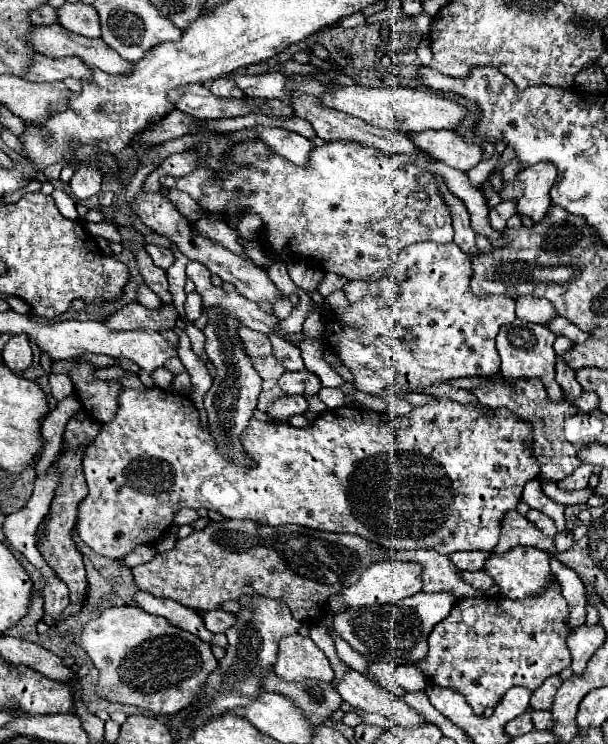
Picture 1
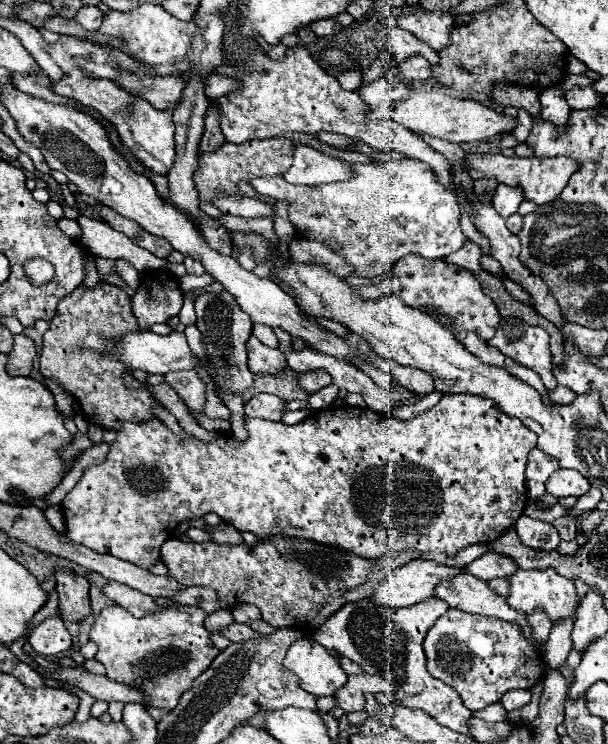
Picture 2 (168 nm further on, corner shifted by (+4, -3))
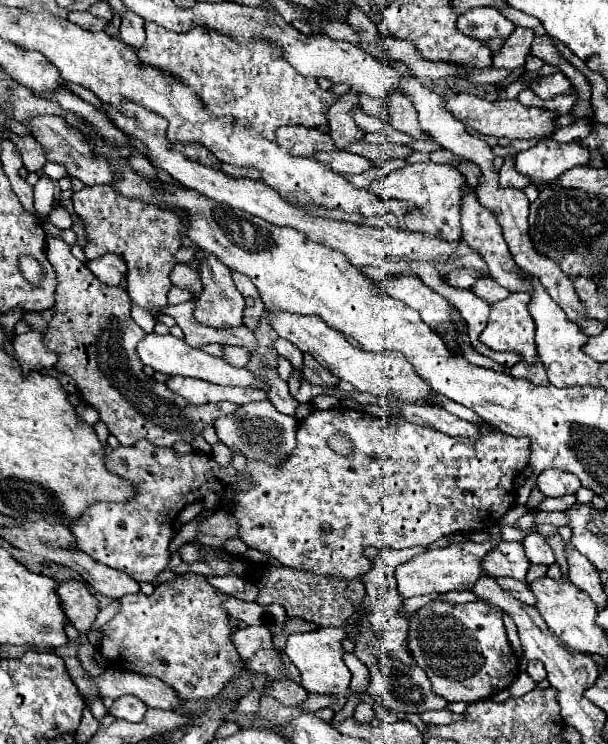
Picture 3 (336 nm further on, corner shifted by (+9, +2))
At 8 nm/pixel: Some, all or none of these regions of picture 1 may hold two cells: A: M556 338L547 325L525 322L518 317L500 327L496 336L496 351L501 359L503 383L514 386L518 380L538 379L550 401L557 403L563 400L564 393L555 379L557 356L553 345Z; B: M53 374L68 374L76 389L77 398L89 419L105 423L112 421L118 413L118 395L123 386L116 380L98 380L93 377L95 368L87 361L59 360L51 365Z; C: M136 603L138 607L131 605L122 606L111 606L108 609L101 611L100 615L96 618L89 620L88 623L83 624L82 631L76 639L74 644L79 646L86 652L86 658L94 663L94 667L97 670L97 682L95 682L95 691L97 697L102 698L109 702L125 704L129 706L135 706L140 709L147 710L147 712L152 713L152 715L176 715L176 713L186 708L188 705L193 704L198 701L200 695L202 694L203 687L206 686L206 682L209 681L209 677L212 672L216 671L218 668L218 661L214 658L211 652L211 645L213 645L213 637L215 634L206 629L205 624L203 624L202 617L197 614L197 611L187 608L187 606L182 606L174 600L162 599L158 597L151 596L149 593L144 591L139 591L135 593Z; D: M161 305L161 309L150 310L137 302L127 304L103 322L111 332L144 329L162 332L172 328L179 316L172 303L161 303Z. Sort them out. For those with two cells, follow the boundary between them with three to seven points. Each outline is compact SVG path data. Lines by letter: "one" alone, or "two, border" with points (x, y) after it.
A: one
B: one
C: two, border (138, 607), (148, 613), (160, 615), (176, 627), (190, 631), (199, 639), (211, 644)
D: one

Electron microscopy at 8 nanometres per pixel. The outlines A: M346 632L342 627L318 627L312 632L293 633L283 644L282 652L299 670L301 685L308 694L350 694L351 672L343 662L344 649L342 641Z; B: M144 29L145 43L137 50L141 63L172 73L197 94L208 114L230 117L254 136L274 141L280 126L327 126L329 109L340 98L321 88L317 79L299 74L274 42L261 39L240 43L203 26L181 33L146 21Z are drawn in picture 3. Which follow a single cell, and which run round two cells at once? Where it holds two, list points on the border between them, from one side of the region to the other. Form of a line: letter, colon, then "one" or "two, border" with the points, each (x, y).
A: one
B: one

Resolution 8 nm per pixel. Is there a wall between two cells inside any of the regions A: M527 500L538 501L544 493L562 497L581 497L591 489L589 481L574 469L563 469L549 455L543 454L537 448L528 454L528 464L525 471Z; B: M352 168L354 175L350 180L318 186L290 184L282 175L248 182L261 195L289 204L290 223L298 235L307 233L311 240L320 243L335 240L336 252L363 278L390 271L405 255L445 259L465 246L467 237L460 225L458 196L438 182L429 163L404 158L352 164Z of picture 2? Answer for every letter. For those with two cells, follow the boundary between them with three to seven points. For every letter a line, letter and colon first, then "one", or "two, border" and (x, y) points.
A: two, border (561, 468), (558, 468), (545, 481), (544, 487), (546, 492)
B: one

